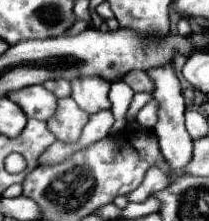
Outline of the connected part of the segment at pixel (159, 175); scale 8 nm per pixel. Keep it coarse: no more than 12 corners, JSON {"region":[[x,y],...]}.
{"region":[[152,167],[128,201],[146,201],[154,191],[168,187],[168,177]]}

